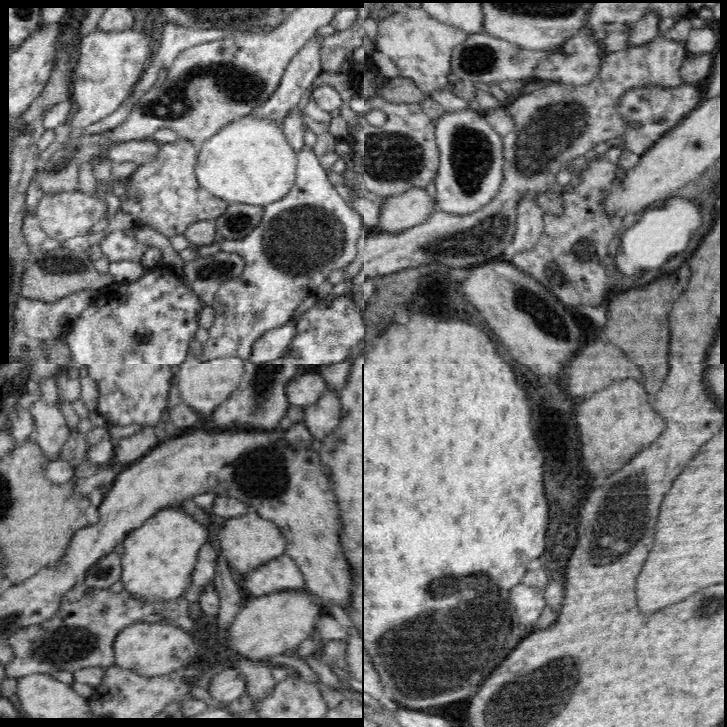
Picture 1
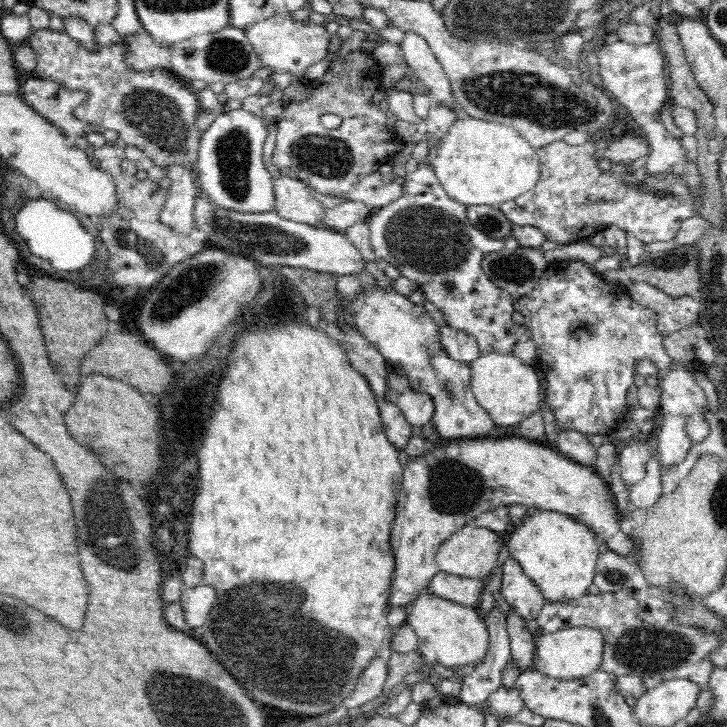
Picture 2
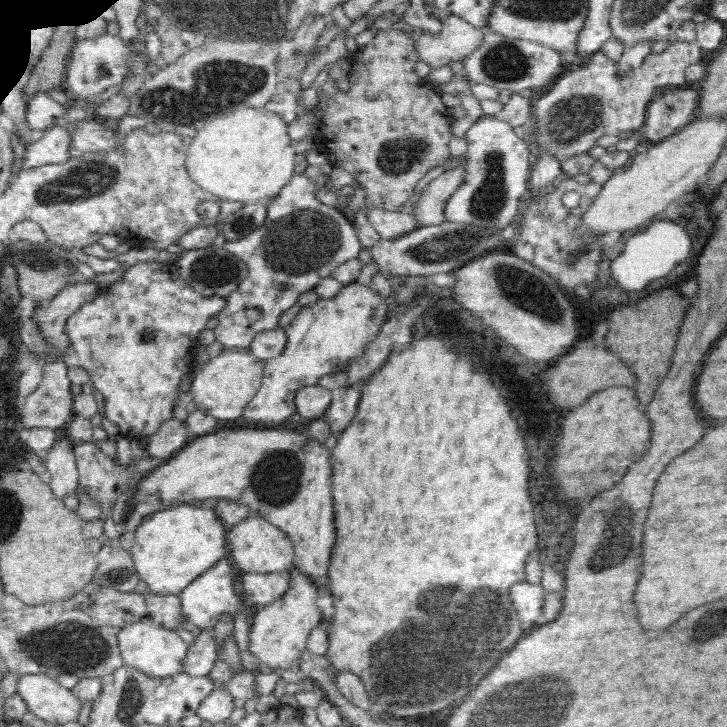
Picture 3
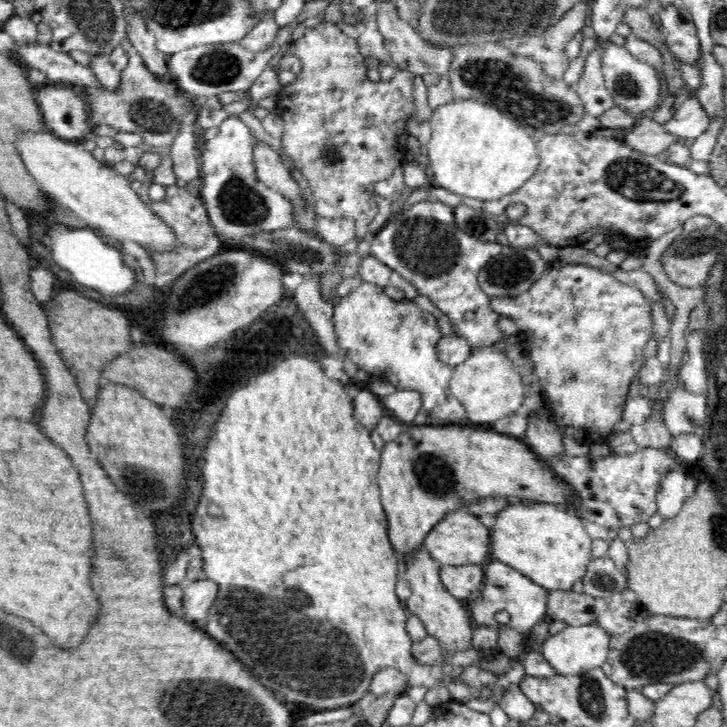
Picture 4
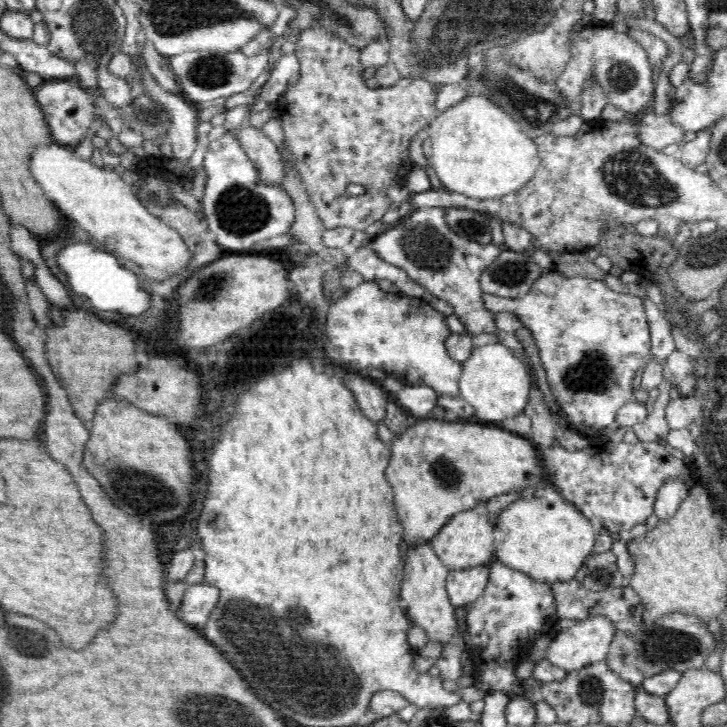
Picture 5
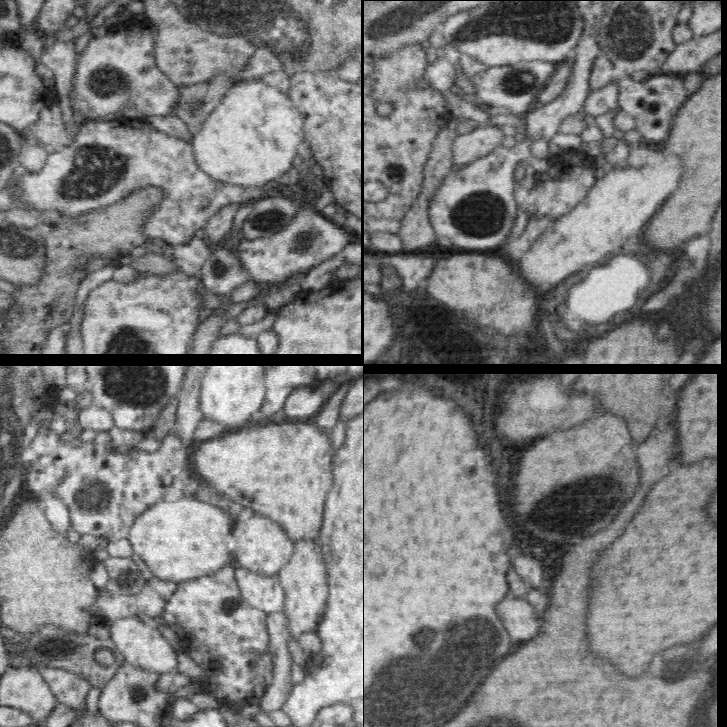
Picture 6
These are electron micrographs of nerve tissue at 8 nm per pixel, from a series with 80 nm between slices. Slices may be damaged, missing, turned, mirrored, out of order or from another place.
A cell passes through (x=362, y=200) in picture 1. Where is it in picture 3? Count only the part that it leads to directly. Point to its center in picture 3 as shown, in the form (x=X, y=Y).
(x=390, y=225)

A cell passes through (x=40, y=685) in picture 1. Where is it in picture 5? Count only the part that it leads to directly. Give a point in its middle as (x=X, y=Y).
(x=695, y=690)

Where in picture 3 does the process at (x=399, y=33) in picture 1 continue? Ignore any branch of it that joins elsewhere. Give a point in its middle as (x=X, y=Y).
(x=458, y=39)

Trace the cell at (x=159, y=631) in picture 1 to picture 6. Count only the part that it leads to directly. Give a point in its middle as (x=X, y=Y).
(x=143, y=646)

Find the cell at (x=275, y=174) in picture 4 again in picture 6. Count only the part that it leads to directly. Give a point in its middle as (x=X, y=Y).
(x=470, y=147)

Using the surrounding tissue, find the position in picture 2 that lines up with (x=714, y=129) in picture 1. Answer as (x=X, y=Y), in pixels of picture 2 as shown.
(x=0, y=115)

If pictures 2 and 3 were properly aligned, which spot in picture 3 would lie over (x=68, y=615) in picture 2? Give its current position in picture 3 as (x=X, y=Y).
(x=661, y=611)

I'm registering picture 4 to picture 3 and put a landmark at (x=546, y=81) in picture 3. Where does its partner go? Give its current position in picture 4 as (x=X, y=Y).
(x=181, y=81)

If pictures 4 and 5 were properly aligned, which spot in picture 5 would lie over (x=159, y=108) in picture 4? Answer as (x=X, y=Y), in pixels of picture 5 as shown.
(x=157, y=109)

